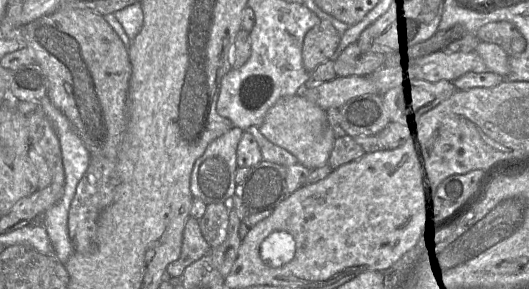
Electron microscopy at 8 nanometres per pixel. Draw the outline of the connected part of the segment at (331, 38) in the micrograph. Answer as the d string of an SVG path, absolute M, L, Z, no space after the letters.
M327 20L311 28L305 35L302 61L308 72L313 72L320 64L334 59L340 42L340 34Z

